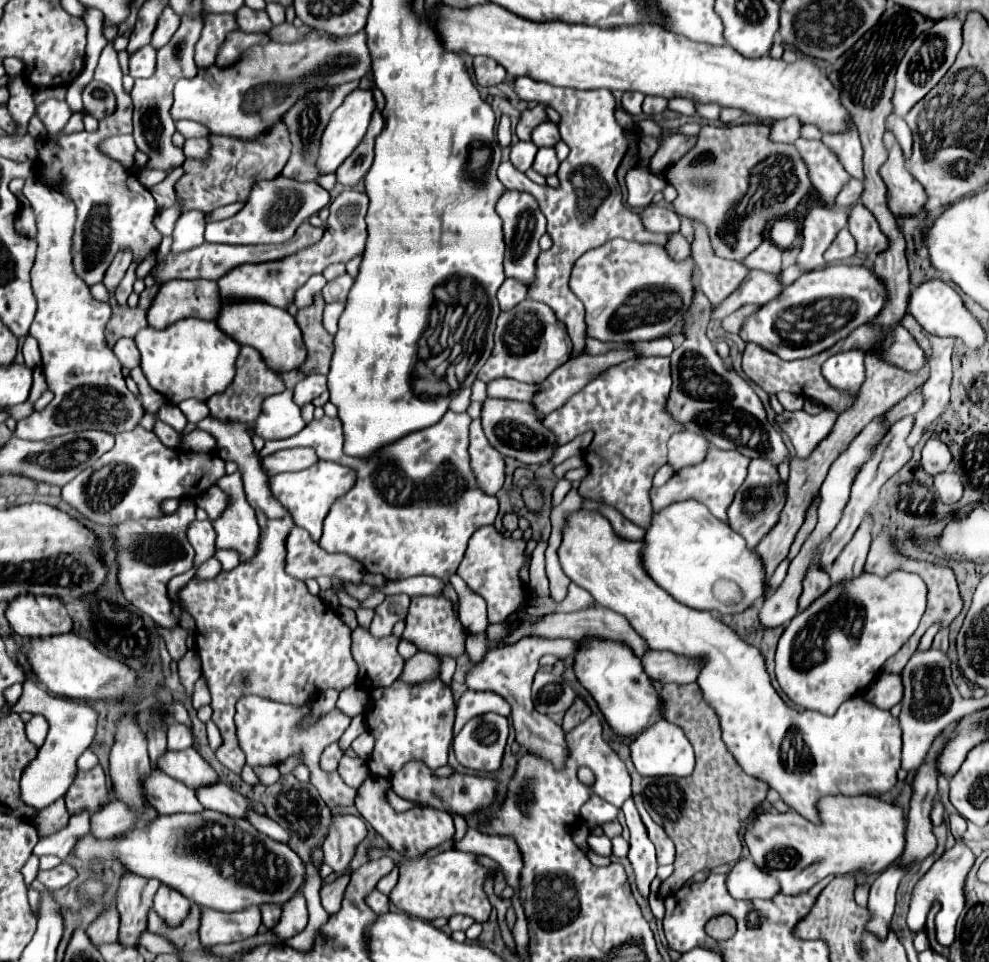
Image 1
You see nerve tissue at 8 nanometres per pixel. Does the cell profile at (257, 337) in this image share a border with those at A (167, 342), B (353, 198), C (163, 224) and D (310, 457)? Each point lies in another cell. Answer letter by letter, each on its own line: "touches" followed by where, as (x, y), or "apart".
A: touches (227, 333)
B: touches (257, 300)
C: apart
D: apart

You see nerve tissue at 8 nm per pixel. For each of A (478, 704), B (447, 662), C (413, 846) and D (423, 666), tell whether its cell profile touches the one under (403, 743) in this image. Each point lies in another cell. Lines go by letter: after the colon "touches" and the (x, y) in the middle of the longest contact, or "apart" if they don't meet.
A: touches (454, 718)
B: touches (443, 681)
C: touches (379, 776)
D: touches (418, 682)

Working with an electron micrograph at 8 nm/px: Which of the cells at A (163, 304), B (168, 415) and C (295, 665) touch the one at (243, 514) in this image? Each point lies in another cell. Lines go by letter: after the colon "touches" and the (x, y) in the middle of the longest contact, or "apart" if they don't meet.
A: apart
B: apart
C: touches (254, 511)

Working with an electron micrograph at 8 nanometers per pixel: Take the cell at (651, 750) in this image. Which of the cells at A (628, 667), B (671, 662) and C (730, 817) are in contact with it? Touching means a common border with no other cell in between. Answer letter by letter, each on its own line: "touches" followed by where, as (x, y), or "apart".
A: touches (646, 729)
B: apart
C: touches (690, 745)

